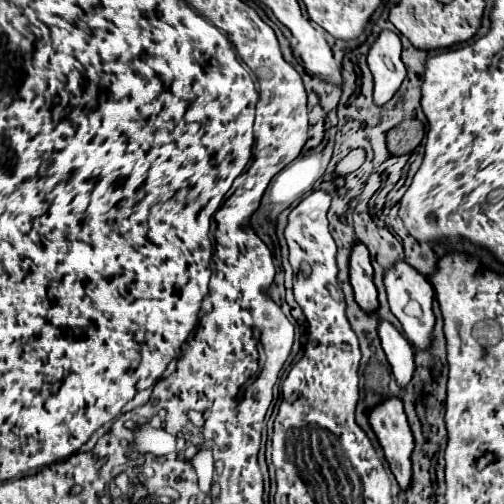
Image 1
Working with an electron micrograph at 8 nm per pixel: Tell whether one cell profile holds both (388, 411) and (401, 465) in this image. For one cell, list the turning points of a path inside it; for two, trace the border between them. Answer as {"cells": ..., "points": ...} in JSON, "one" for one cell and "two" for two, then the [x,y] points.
{"cells":"one","points":[[395,436]]}

